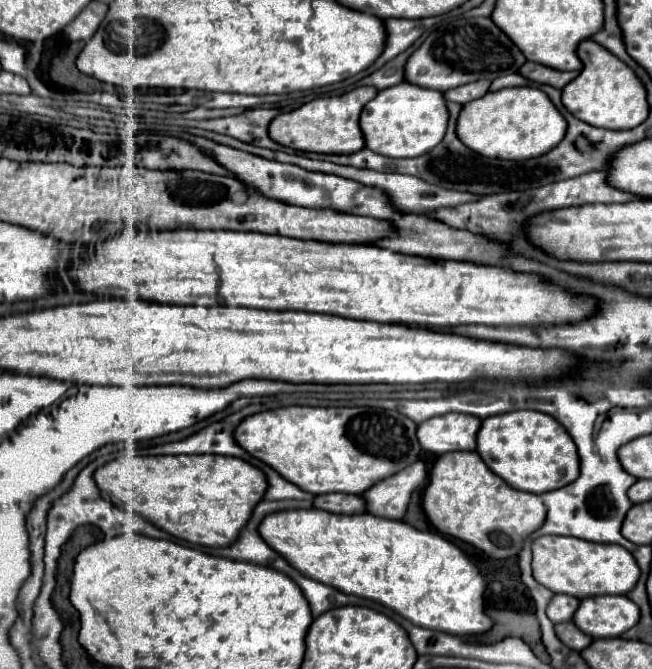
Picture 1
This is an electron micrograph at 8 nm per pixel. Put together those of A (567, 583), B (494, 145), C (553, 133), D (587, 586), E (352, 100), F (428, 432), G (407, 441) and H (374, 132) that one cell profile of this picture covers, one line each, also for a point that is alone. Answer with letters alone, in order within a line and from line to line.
A D
B C
E
F
G
H

